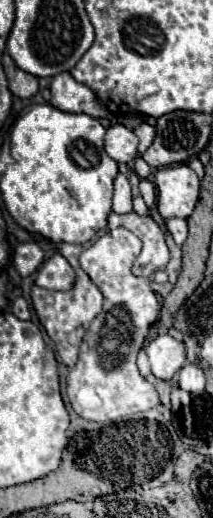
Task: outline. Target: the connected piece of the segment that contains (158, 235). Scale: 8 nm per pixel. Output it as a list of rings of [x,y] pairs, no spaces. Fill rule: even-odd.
[[[111,213],[109,227],[125,227],[125,229],[133,231],[143,241],[143,249],[141,249],[139,257],[135,259],[133,275],[149,277],[157,269],[167,265],[169,249],[165,245],[165,235],[163,235],[161,227],[149,215],[141,217],[137,213],[127,213],[127,215]]]

